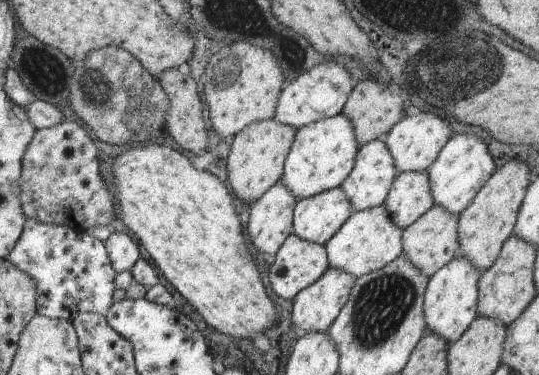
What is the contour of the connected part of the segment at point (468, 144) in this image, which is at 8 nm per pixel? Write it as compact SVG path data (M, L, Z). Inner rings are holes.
M472 134L452 136L434 165L427 171L435 205L449 214L460 217L472 205L497 170L498 166L488 143Z

